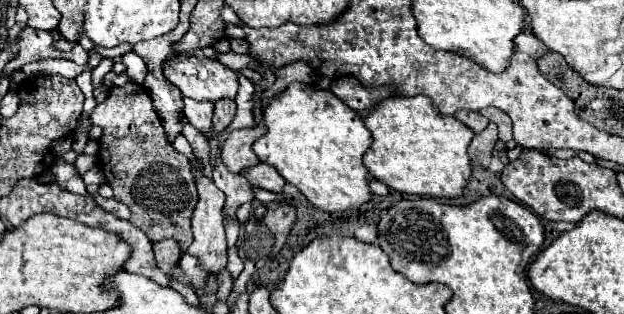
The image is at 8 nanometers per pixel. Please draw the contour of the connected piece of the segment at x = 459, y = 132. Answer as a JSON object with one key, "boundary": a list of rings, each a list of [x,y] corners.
{"boundary":[[[387,97],[365,111],[361,121],[373,135],[373,145],[363,155],[369,173],[387,187],[423,197],[459,197],[471,175],[467,147],[473,133],[455,117],[441,115],[429,97]]]}

